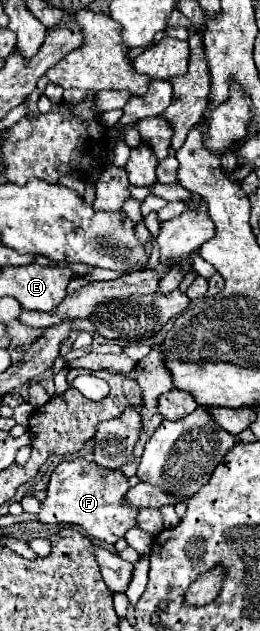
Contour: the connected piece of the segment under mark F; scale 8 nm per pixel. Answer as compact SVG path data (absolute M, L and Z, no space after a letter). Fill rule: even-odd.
M82 457L62 461L50 477L46 499L42 501L40 511L38 511L38 521L80 525L92 539L114 545L120 537L124 537L126 529L136 525L138 511L122 505L122 499L128 487L130 487L128 479L122 475L122 471L100 467Z

